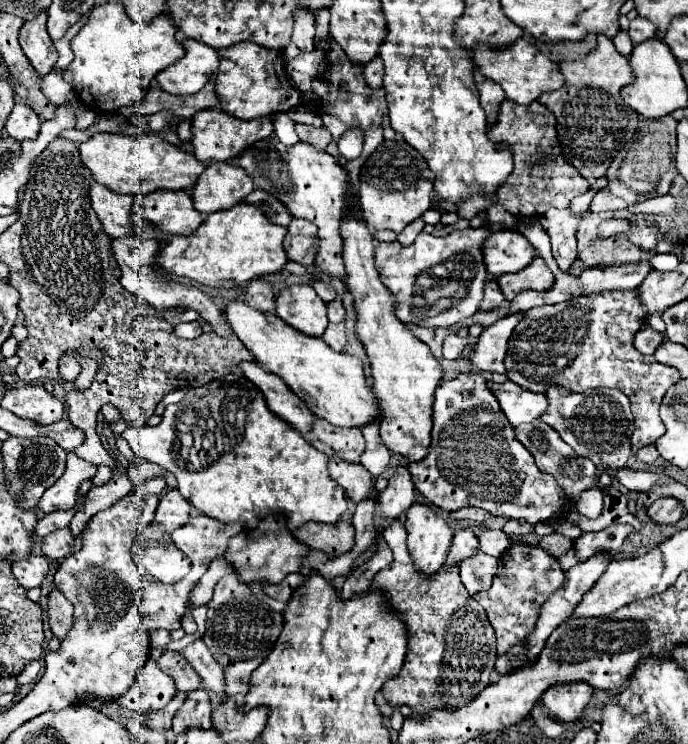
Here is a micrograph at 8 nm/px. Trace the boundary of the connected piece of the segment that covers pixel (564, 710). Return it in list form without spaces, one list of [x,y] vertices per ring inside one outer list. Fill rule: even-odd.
[[[570,683],[552,687],[544,693],[542,705],[550,711],[550,715],[558,721],[572,723],[578,721],[584,707],[592,697],[592,687],[586,683]]]

